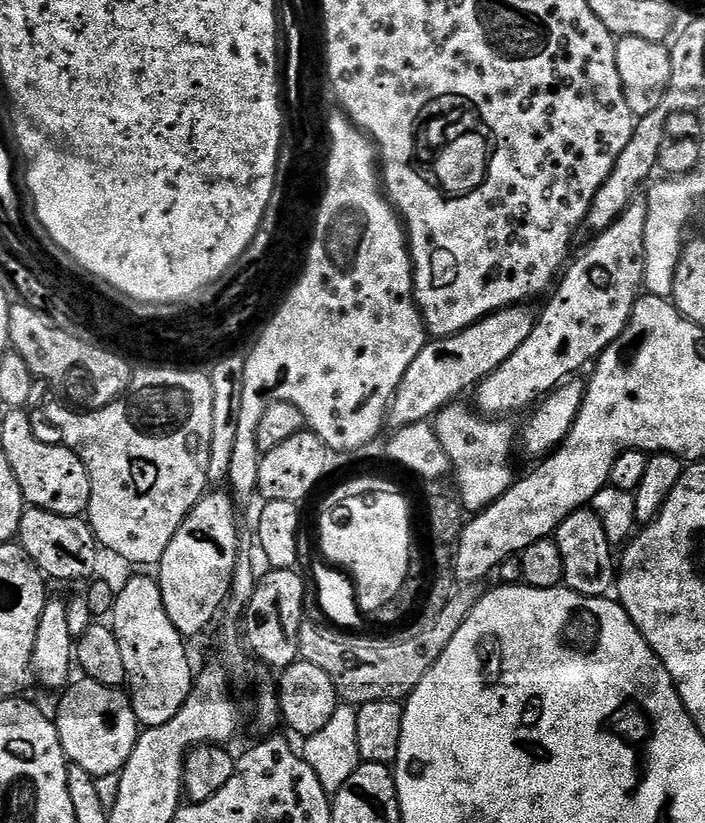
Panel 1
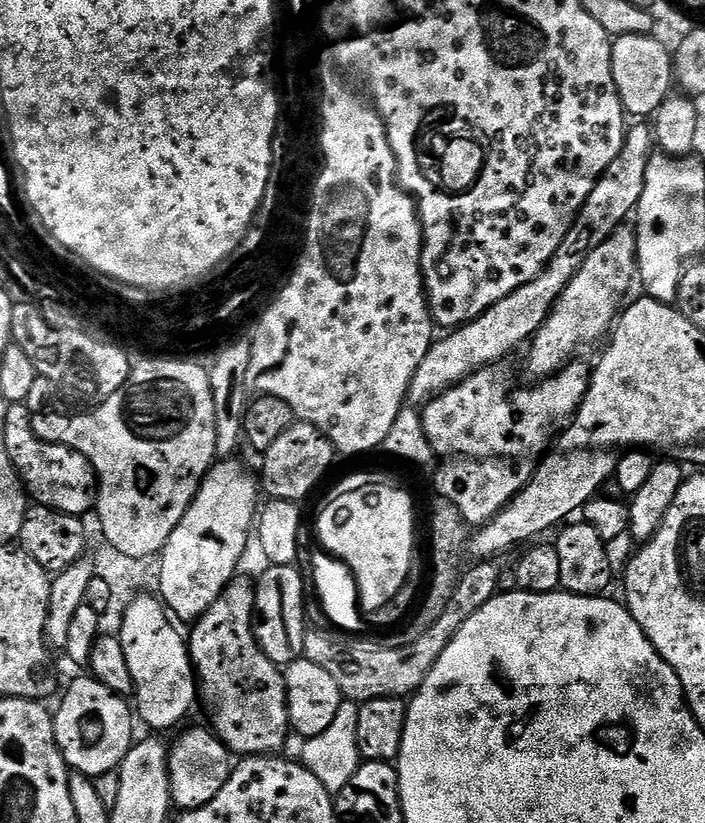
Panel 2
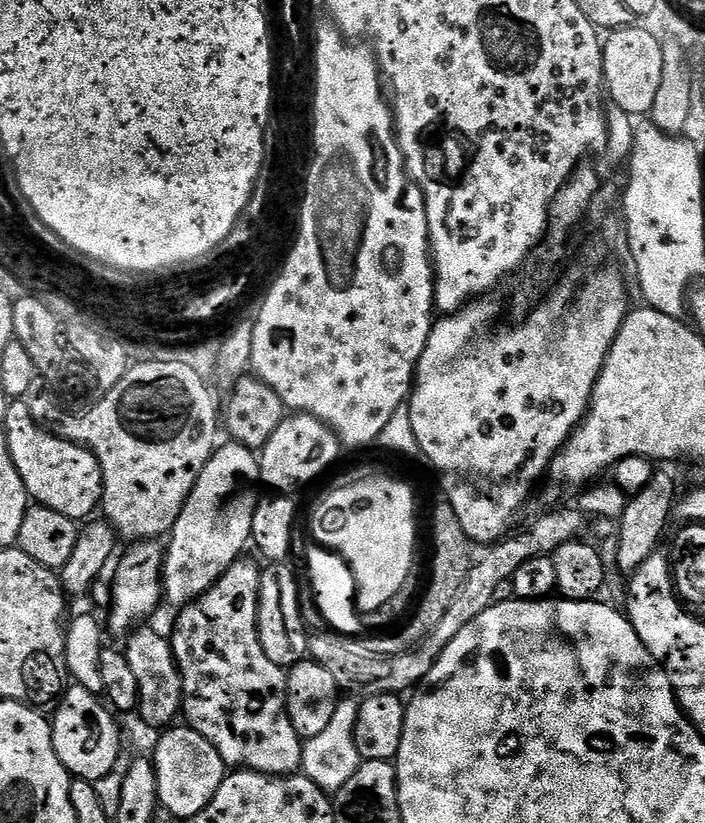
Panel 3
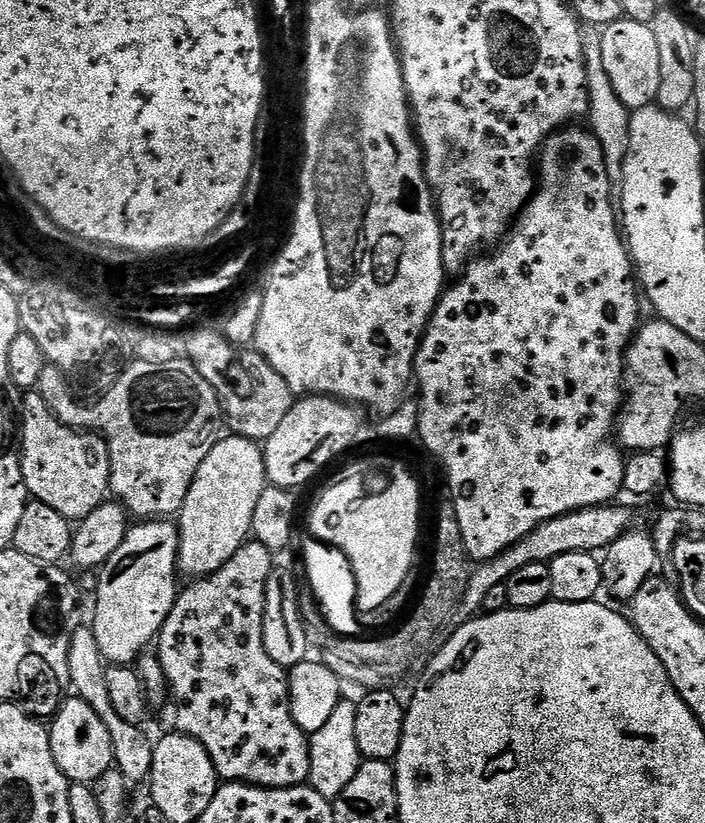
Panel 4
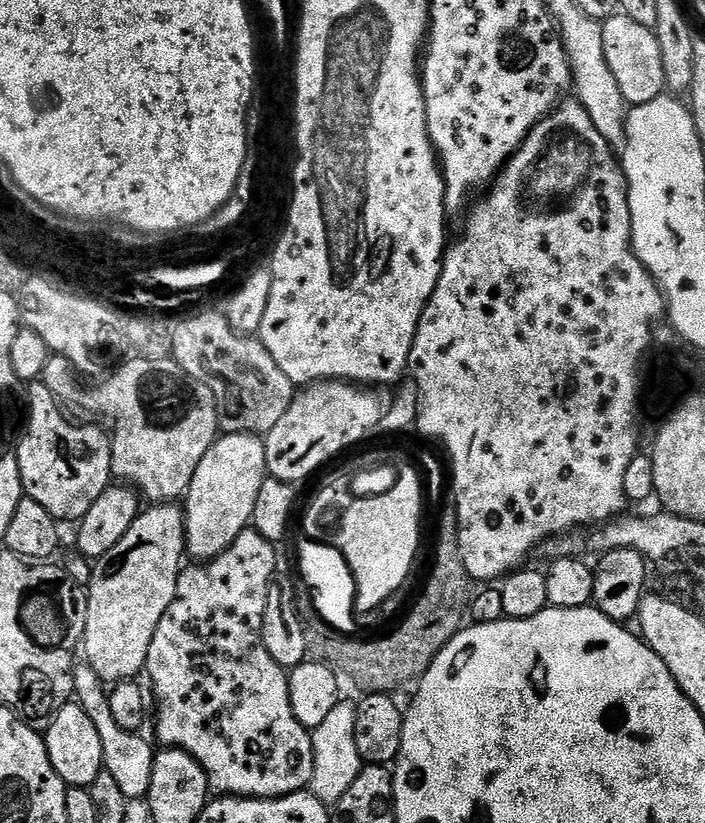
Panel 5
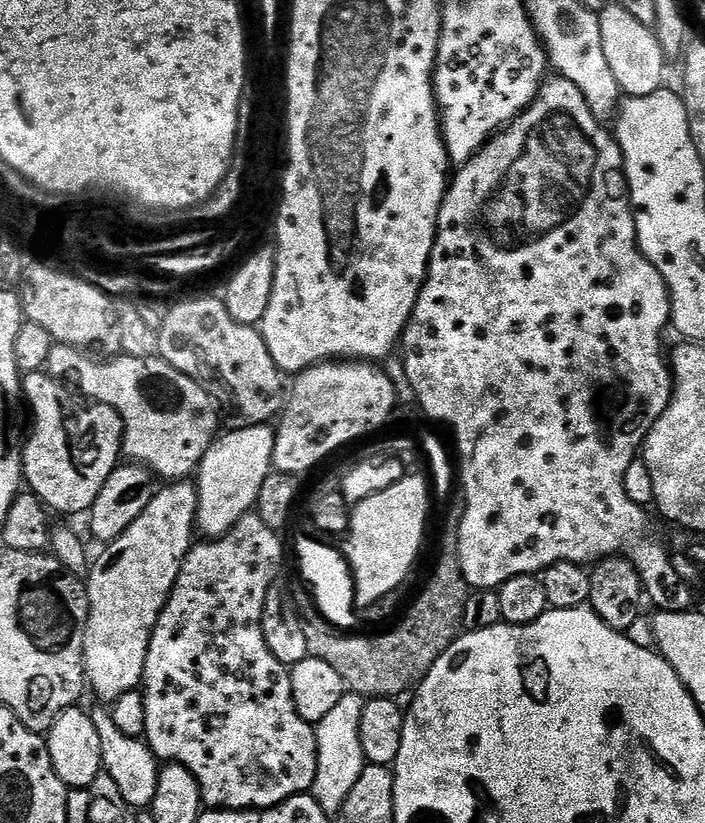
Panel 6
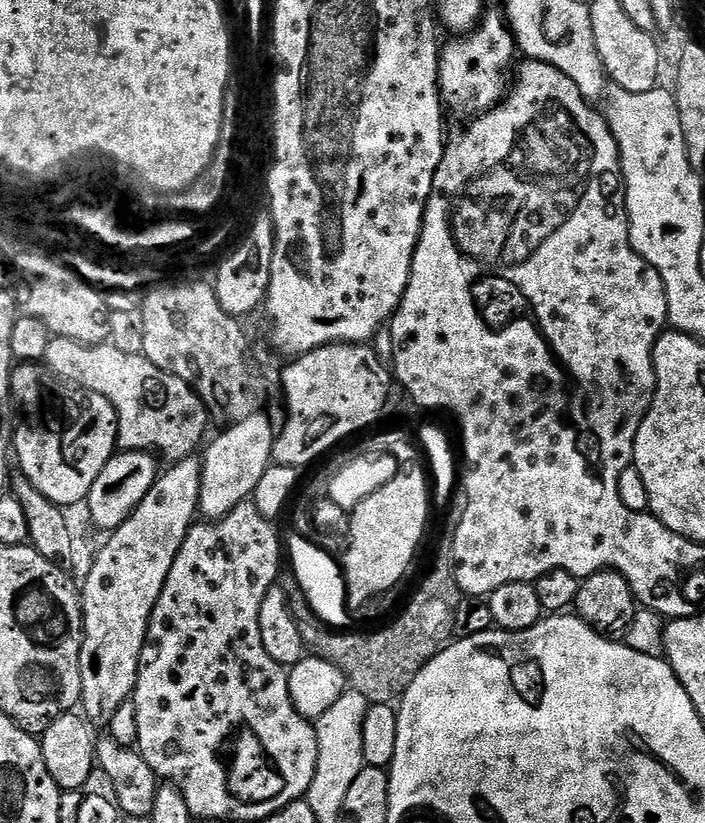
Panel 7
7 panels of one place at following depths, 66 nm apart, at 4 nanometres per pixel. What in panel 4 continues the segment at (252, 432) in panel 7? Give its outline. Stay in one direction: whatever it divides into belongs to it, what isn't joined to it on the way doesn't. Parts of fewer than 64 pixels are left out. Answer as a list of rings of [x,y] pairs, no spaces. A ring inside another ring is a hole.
[[[235,434],[216,441],[214,450],[206,454],[206,462],[198,466],[198,474],[178,513],[178,568],[183,575],[185,572],[188,578],[209,576],[238,554],[240,547],[252,536],[254,510],[264,487],[264,449],[257,441]]]

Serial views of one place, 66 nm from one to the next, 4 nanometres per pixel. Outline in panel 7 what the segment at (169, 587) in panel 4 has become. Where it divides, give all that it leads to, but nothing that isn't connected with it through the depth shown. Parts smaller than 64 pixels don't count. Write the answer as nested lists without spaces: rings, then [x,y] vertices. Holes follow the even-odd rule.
[[[189,458],[187,460],[178,460],[171,465],[172,469],[161,471],[156,477],[156,485],[150,490],[150,494],[146,494],[146,498],[142,498],[142,502],[138,506],[138,510],[134,510],[134,514],[130,514],[130,518],[126,518],[126,522],[122,522],[122,526],[118,526],[116,532],[111,533],[107,537],[108,540],[104,544],[104,549],[96,556],[96,561],[92,564],[92,569],[88,572],[88,577],[82,580],[82,595],[84,597],[84,645],[82,646],[82,658],[80,665],[82,666],[82,694],[80,695],[80,704],[82,705],[83,715],[86,717],[93,729],[107,729],[108,724],[114,722],[114,714],[123,704],[129,703],[132,699],[132,693],[136,691],[136,679],[138,678],[138,670],[140,669],[140,655],[144,649],[144,643],[148,641],[148,627],[150,626],[150,618],[154,614],[154,606],[158,602],[158,598],[162,594],[162,586],[166,586],[166,578],[170,578],[170,566],[174,566],[174,562],[178,558],[178,550],[182,550],[182,542],[186,538],[186,534],[192,529],[192,525],[198,516],[200,507],[200,487],[203,482],[202,464],[199,459]]]

